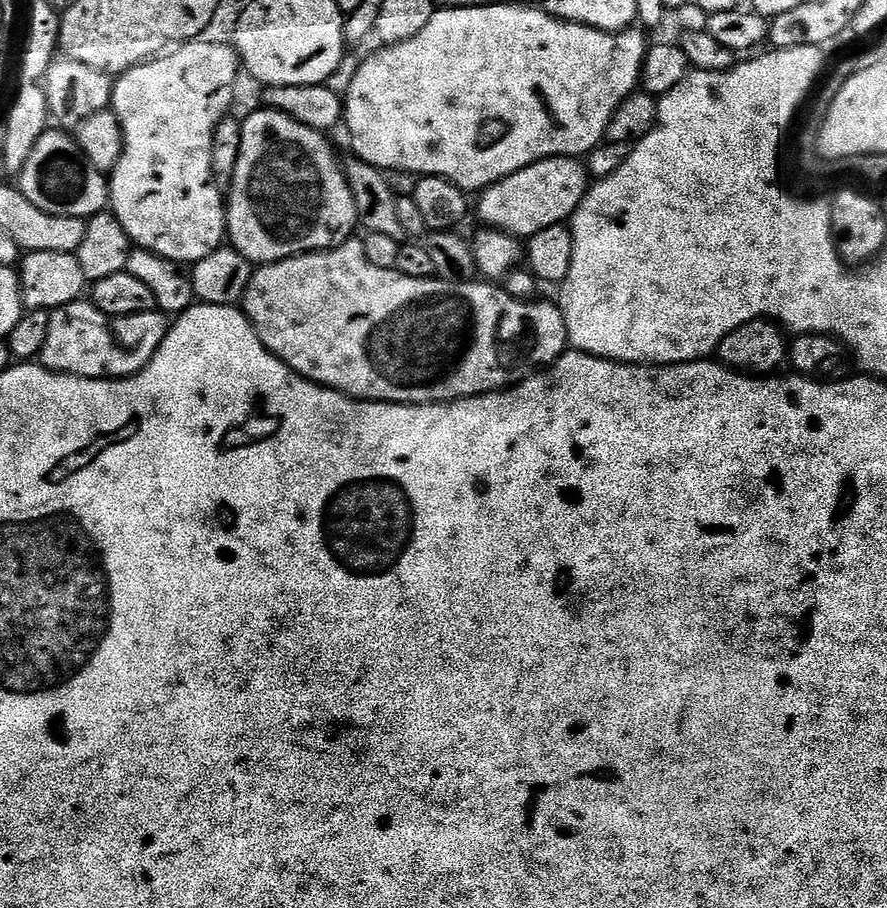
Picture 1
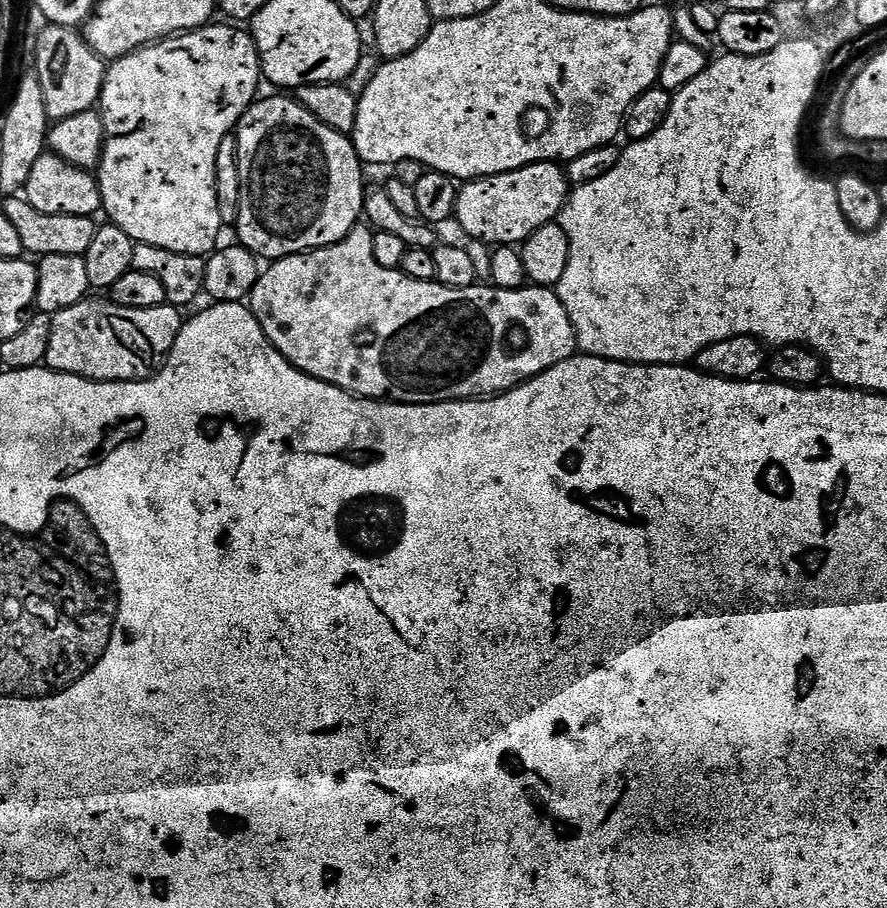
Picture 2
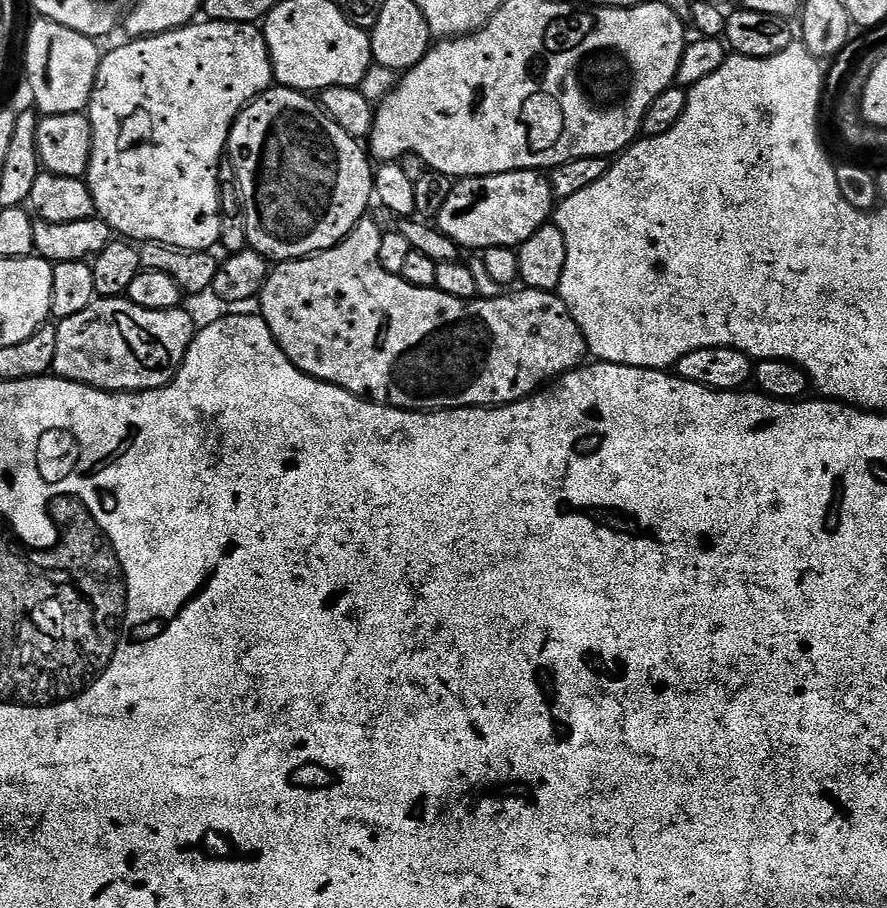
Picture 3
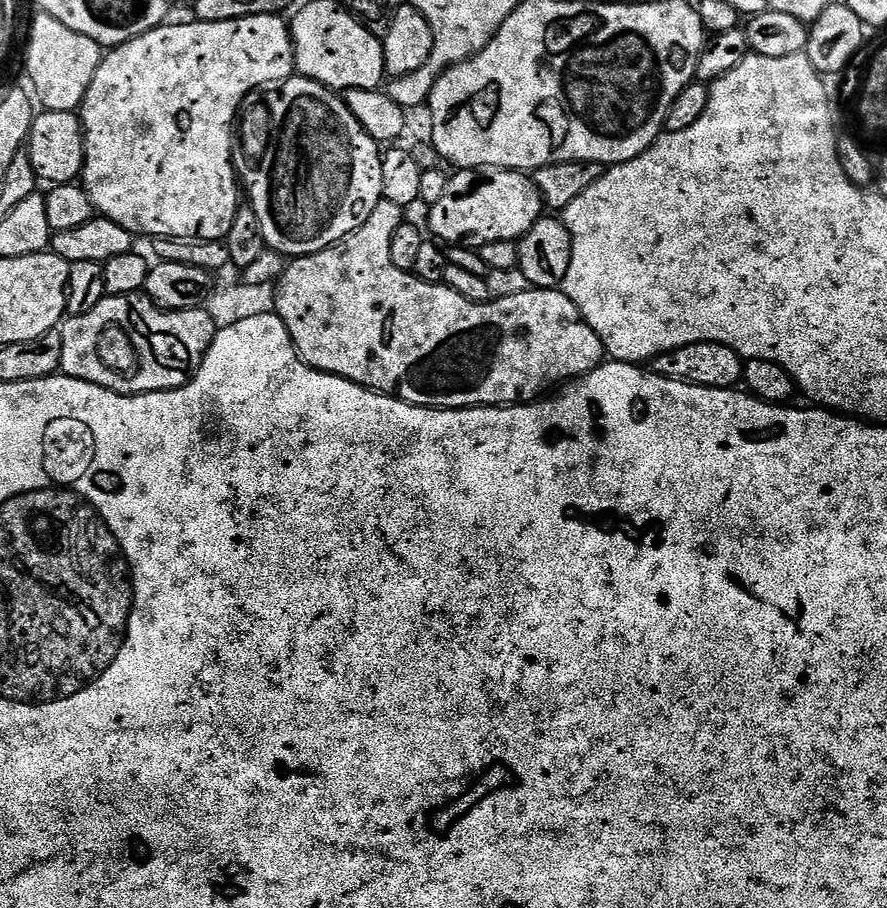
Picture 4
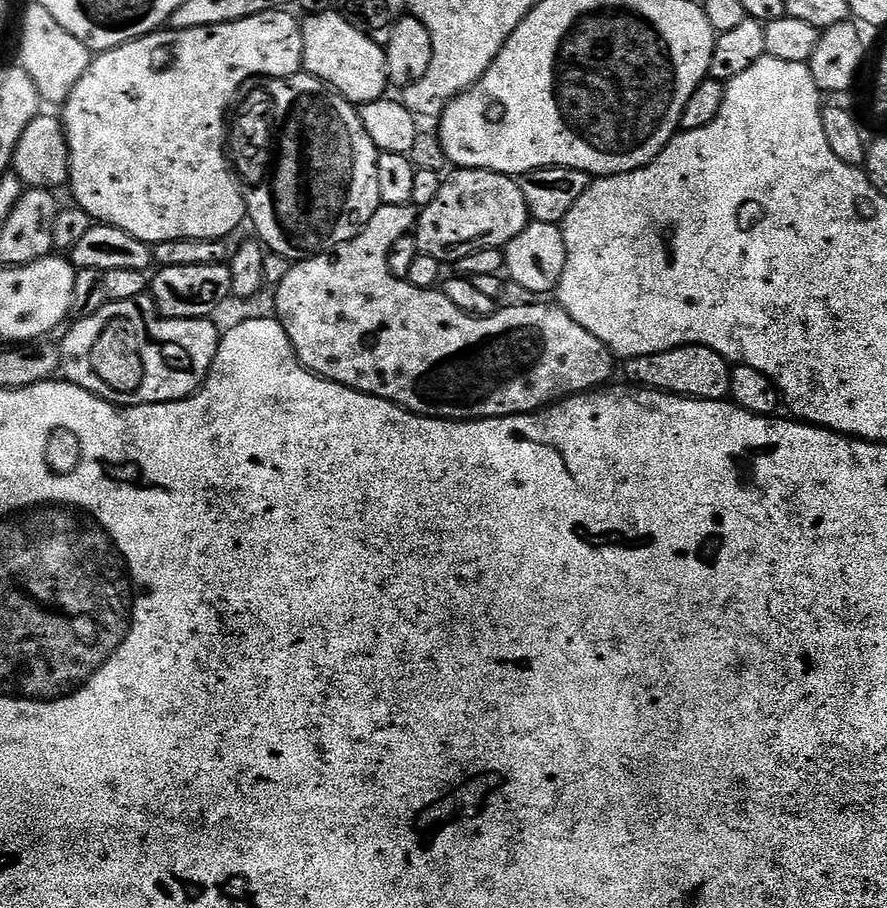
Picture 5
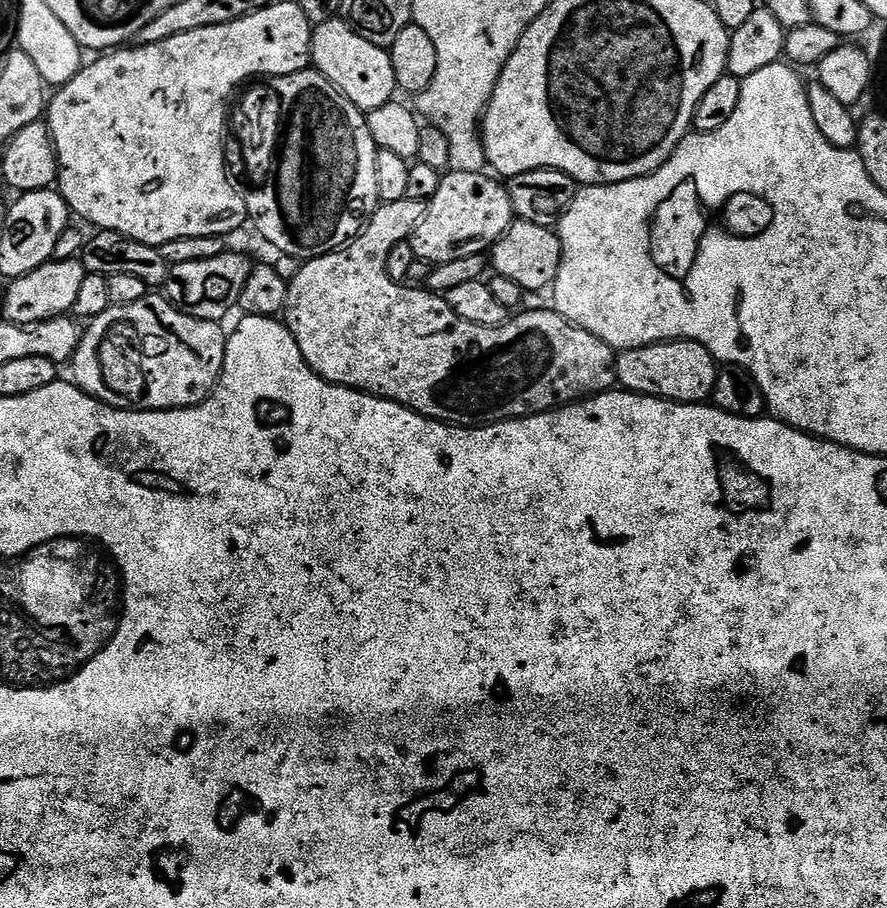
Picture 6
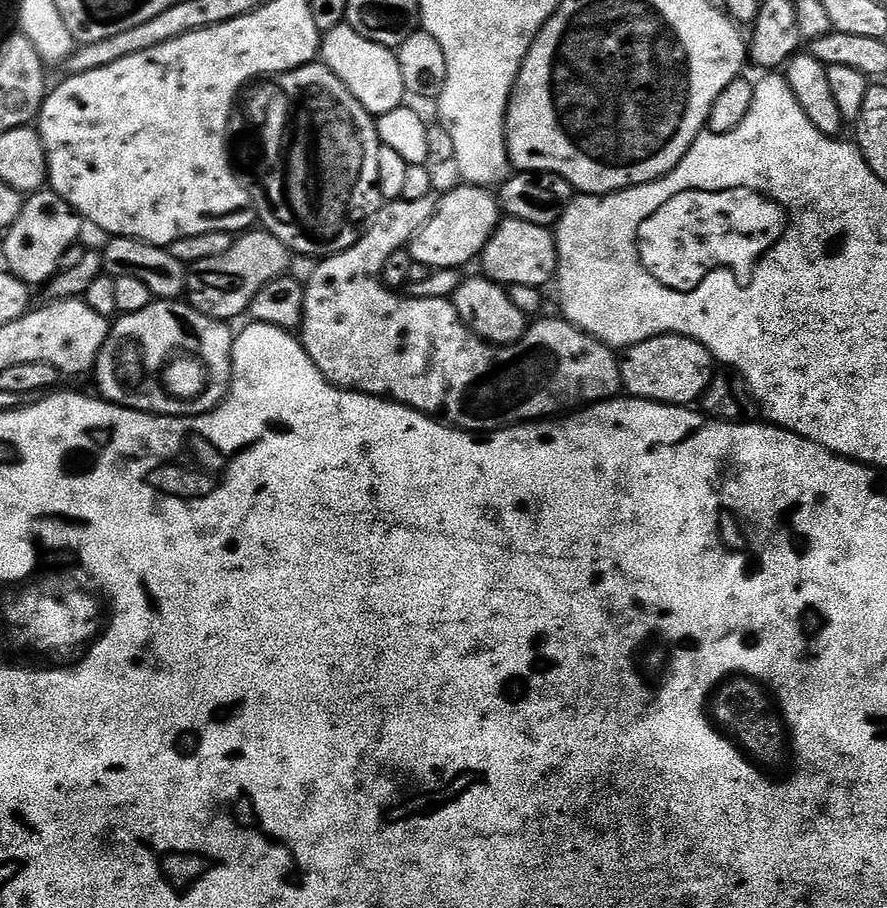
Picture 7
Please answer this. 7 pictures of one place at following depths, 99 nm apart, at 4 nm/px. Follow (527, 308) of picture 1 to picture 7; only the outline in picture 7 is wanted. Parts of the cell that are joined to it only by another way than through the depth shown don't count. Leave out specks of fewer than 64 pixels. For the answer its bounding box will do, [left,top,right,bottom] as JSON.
[298,194,622,434]

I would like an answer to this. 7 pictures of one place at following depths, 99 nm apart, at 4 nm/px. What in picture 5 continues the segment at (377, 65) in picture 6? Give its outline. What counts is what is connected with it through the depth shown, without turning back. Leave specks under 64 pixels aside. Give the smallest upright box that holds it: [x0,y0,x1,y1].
[302,10,390,106]

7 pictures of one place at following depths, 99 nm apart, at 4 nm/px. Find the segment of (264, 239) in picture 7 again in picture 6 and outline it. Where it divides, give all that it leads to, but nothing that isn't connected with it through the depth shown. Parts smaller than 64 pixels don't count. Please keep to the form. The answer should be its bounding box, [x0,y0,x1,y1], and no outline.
[162,250,253,322]

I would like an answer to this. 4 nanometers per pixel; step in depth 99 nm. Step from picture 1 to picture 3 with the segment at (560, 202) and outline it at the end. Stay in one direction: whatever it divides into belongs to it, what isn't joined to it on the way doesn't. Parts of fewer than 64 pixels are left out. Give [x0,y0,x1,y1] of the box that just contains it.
[438,170,554,249]

